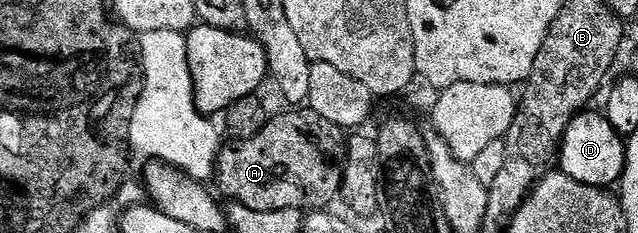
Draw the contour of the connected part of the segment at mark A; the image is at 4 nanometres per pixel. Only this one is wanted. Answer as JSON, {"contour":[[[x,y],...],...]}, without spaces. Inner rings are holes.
{"contour":[[[285,109],[282,115],[274,114],[265,128],[255,137],[229,141],[217,152],[215,183],[221,186],[226,200],[247,205],[256,211],[278,211],[279,209],[325,209],[329,202],[341,193],[341,182],[345,172],[346,132],[327,117],[308,109]]]}

